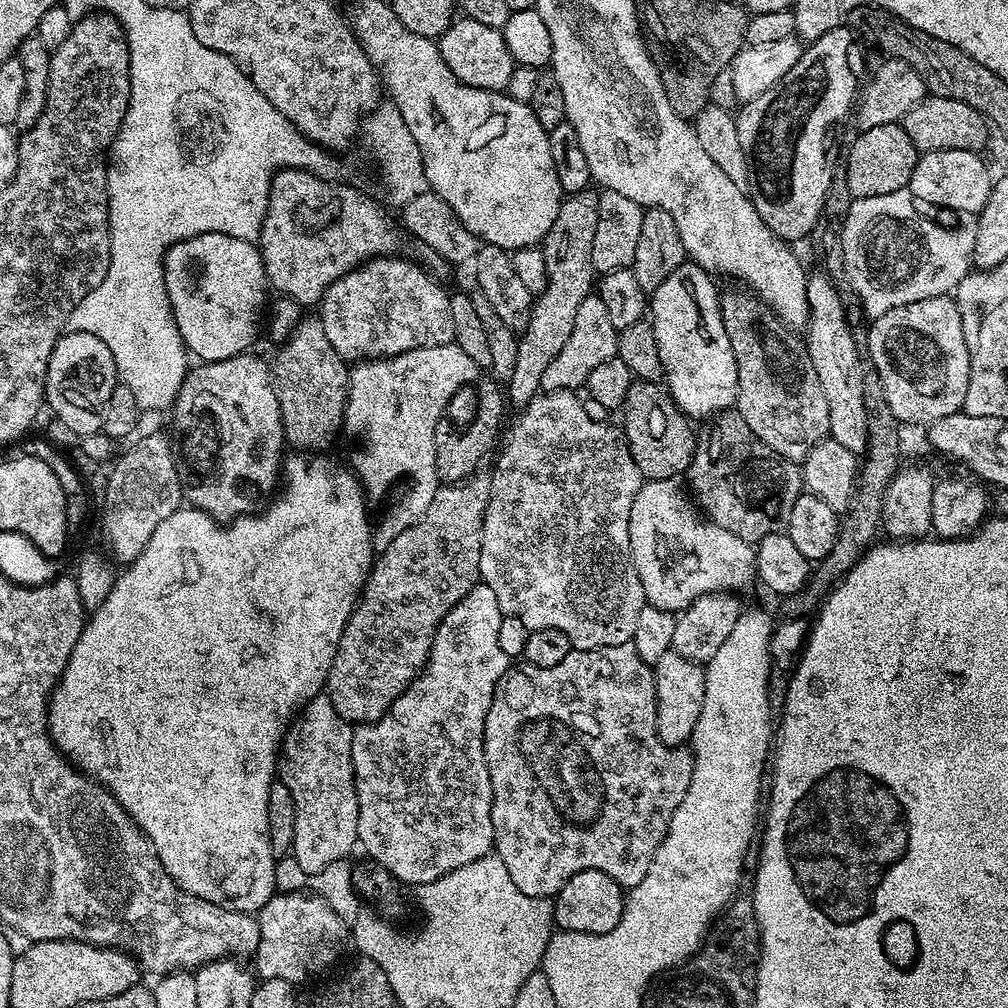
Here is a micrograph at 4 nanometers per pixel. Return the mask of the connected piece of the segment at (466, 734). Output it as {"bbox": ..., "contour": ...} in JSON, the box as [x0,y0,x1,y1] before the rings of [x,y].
{"bbox":[352,586,510,886],"contour":[[[477,586],[473,588],[462,602],[458,602],[446,614],[444,621],[432,639],[432,648],[428,651],[428,658],[423,672],[408,685],[407,690],[388,707],[388,712],[381,720],[374,724],[359,725],[352,734],[352,765],[356,779],[356,793],[358,794],[358,830],[356,839],[359,847],[369,852],[371,859],[387,870],[393,878],[404,884],[419,886],[429,884],[478,858],[489,855],[493,851],[496,835],[492,825],[492,787],[488,764],[484,760],[484,723],[486,714],[490,710],[492,695],[496,683],[507,674],[510,667],[510,657],[502,654],[498,647],[498,626],[504,616],[498,606],[498,598],[494,598],[494,590]]]}

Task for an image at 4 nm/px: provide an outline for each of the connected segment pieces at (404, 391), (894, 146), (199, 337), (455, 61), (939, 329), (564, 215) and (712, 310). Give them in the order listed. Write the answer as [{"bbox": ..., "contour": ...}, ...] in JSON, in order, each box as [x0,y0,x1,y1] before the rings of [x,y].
[{"bbox":[343,342,478,549],"contour":[[[455,342],[450,344],[431,344],[425,348],[415,348],[397,356],[389,356],[383,360],[366,360],[357,363],[351,369],[348,378],[348,400],[344,404],[343,431],[360,439],[360,445],[352,456],[351,467],[358,477],[365,493],[369,497],[384,496],[399,480],[408,480],[408,489],[400,496],[397,504],[388,508],[388,513],[374,528],[374,544],[377,549],[390,546],[402,530],[410,530],[422,514],[426,514],[426,506],[430,506],[430,498],[434,498],[438,487],[436,479],[436,429],[441,427],[444,411],[448,403],[463,390],[464,387],[477,383],[478,369]]]},{"bbox":[842,123,918,200],"contour":[[[903,123],[865,128],[848,152],[848,169],[842,175],[848,179],[850,194],[858,200],[874,198],[878,194],[894,194],[894,190],[908,188],[914,174],[918,153]]]},{"bbox":[164,232,266,362],"contour":[[[217,232],[198,234],[189,240],[179,240],[177,244],[170,245],[167,254],[164,256],[164,281],[166,282],[168,297],[172,299],[174,311],[180,322],[180,333],[184,339],[184,346],[195,359],[197,356],[197,361],[207,362],[210,360],[225,360],[226,358],[245,355],[245,353],[251,349],[248,347],[255,342],[256,331],[258,331],[259,328],[261,331],[262,328],[262,316],[260,320],[260,311],[264,308],[264,288],[266,289],[264,263],[260,257],[259,247],[257,247],[253,241],[234,238],[230,234],[218,234]]]},{"bbox":[438,18,514,92],"contour":[[[456,18],[440,35],[438,43],[442,58],[446,66],[450,66],[454,78],[458,78],[466,86],[491,92],[504,92],[507,89],[514,61],[501,29],[482,26],[482,22],[474,22],[467,18]]]},{"bbox":[868,295,970,426],"contour":[[[951,295],[926,298],[922,302],[910,302],[871,321],[872,329],[868,332],[868,352],[872,355],[871,367],[876,369],[890,402],[901,425],[921,424],[927,426],[946,414],[954,414],[964,407],[966,386],[970,382],[970,354],[966,350],[966,338],[962,334],[962,318],[958,306]]]},{"bbox":[506,190,599,406],"contour":[[[592,190],[574,192],[565,195],[560,201],[558,218],[554,218],[554,226],[544,236],[542,247],[546,258],[546,290],[535,297],[530,322],[518,339],[518,366],[514,366],[514,374],[506,381],[506,396],[519,406],[526,406],[532,397],[541,391],[542,374],[546,374],[546,366],[566,346],[566,338],[570,338],[570,330],[574,330],[574,318],[578,314],[578,306],[594,292],[594,269],[592,251],[594,250],[594,230],[598,230],[599,195]]]},{"bbox":[650,262,738,418],"contour":[[[685,262],[662,282],[650,294],[650,323],[652,333],[658,346],[658,358],[663,372],[662,380],[672,401],[679,406],[689,418],[696,416],[715,417],[717,414],[731,409],[738,394],[738,366],[734,358],[732,343],[724,325],[725,309],[720,309],[720,296],[716,293],[716,284],[711,275],[695,262]]]}]

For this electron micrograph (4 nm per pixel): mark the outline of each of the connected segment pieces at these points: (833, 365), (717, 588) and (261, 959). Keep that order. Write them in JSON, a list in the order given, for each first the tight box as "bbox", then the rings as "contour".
[{"bbox":[804,275,868,454],"contour":[[[827,275],[808,276],[808,285],[804,289],[806,299],[806,343],[810,362],[822,382],[822,394],[826,394],[826,406],[830,406],[830,436],[846,450],[857,454],[868,447],[866,430],[866,406],[862,406],[862,378],[865,365],[860,364],[860,352],[856,349],[856,340],[852,337],[852,328],[848,325],[848,316],[844,313],[844,300]]]},{"bbox":[630,480,757,614],"contour":[[[644,480],[640,485],[638,494],[634,498],[634,506],[630,506],[630,550],[634,558],[634,570],[638,570],[638,578],[642,582],[642,590],[644,591],[645,601],[651,607],[661,608],[673,614],[679,614],[684,609],[691,606],[698,598],[702,598],[702,594],[710,594],[711,592],[727,592],[729,594],[744,594],[744,591],[753,583],[757,583],[756,575],[756,549],[751,544],[747,544],[742,538],[738,538],[738,534],[730,534],[730,530],[722,530],[722,526],[718,526],[707,516],[703,515],[701,509],[679,488],[676,480]]]},{"bbox":[254,892,350,986],"contour":[[[280,892],[258,913],[260,937],[254,953],[254,972],[260,980],[282,978],[293,986],[324,972],[340,956],[350,928],[336,911],[318,895],[302,892]]]}]

